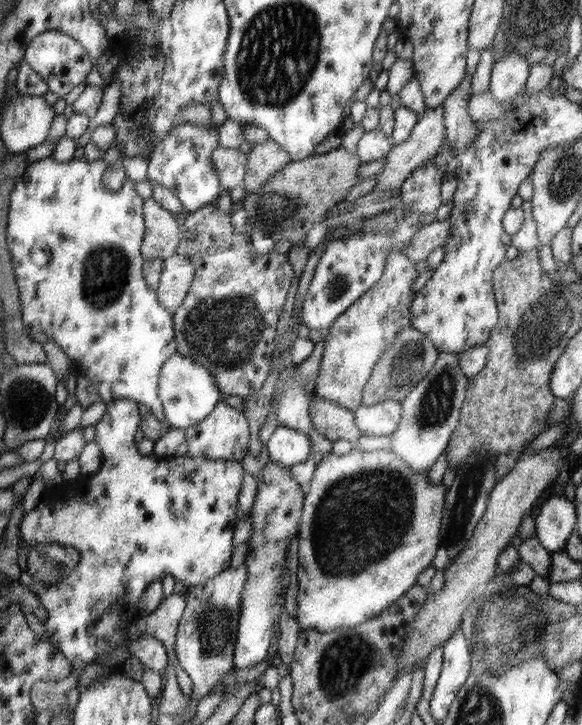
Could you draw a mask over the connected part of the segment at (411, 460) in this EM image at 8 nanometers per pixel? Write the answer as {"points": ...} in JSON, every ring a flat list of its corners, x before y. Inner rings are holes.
{"points":[[440,352,436,364,424,380,401,402,401,421,391,437,389,450,417,473,428,473,439,456,448,450,458,425,458,412,468,396,468,380,461,369,459,353]]}

